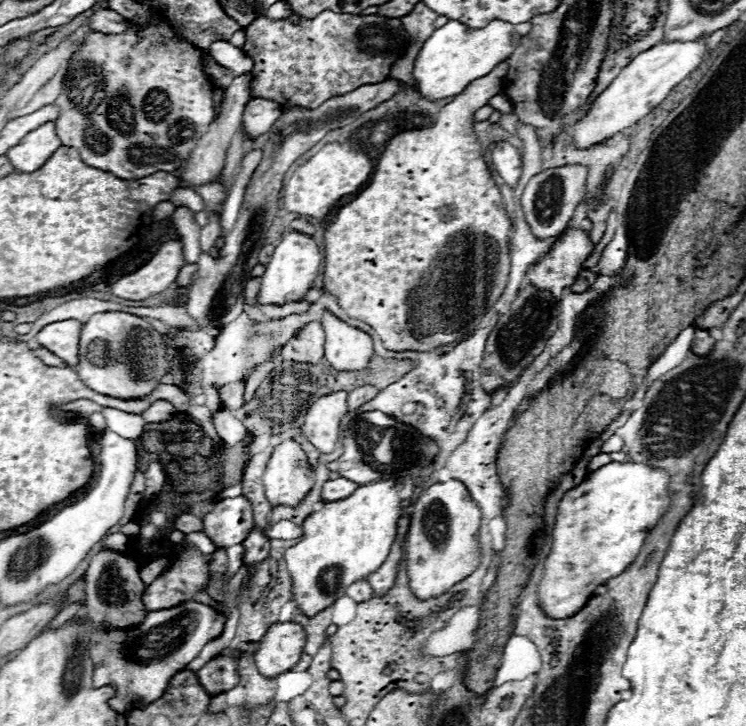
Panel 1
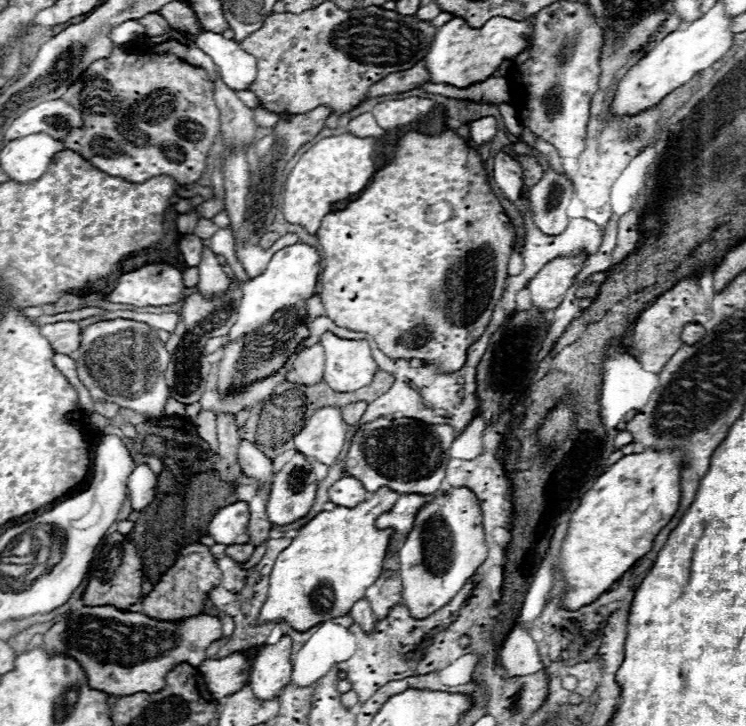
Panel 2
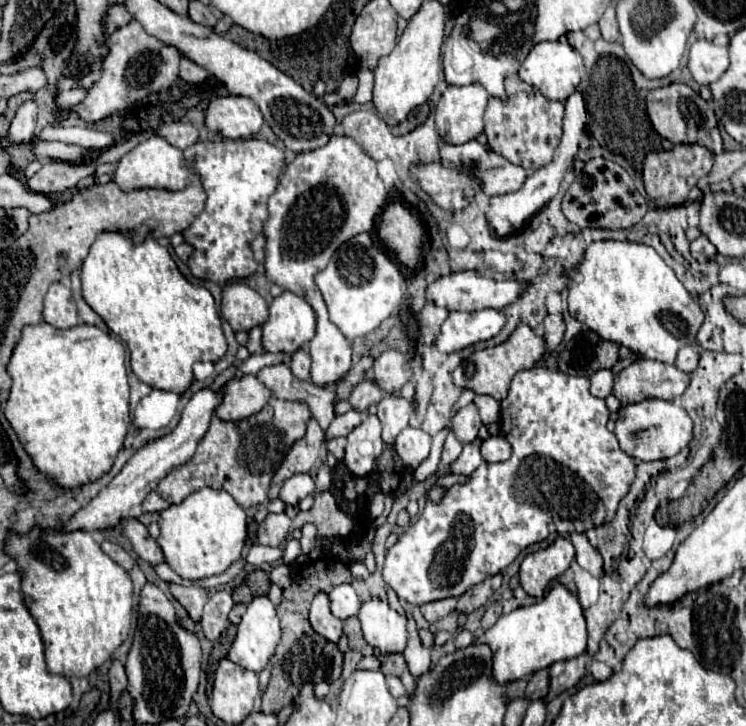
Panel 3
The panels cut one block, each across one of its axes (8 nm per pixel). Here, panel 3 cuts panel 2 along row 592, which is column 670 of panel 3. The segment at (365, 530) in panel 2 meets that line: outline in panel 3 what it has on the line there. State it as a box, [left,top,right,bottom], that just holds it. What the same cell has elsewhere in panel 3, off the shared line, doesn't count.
[564,240,704,364]

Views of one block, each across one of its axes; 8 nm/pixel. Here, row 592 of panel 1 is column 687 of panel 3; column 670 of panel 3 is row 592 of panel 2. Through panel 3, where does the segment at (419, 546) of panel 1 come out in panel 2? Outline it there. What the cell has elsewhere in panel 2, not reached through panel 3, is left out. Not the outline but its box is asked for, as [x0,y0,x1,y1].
[398,486,488,618]

